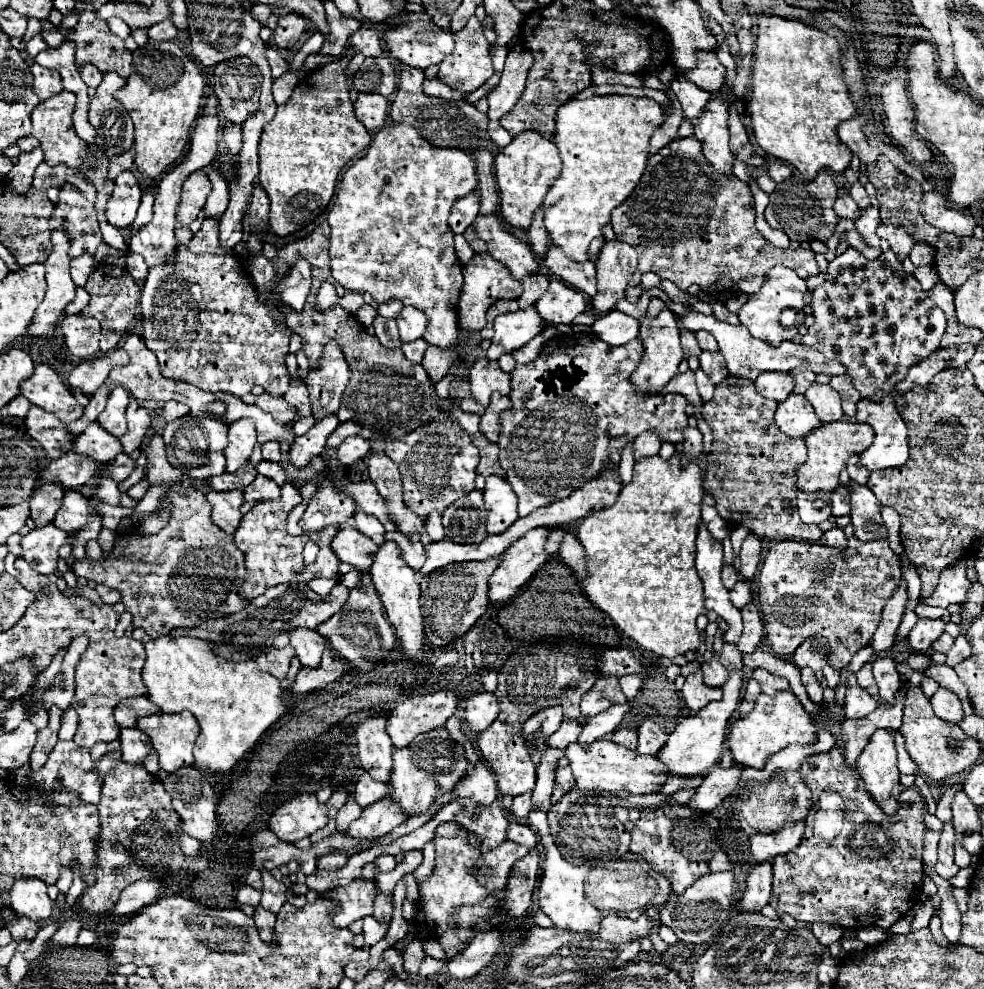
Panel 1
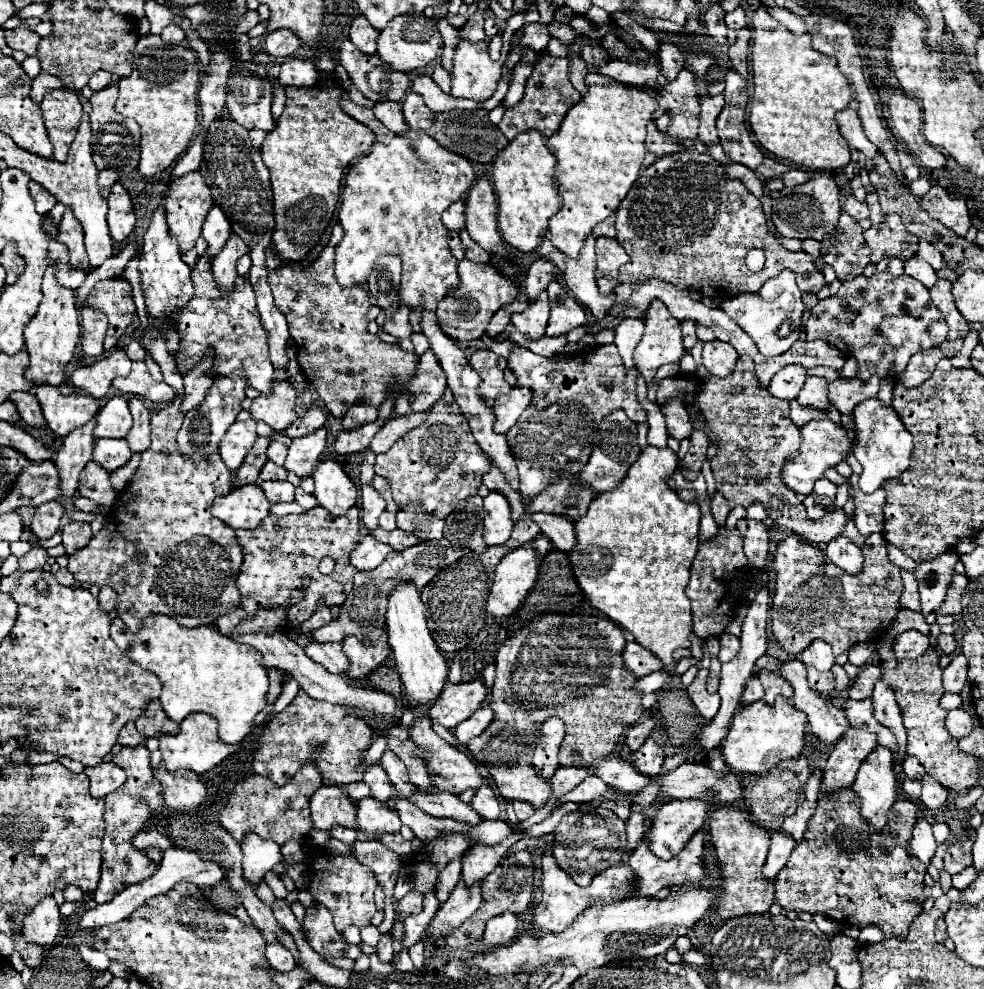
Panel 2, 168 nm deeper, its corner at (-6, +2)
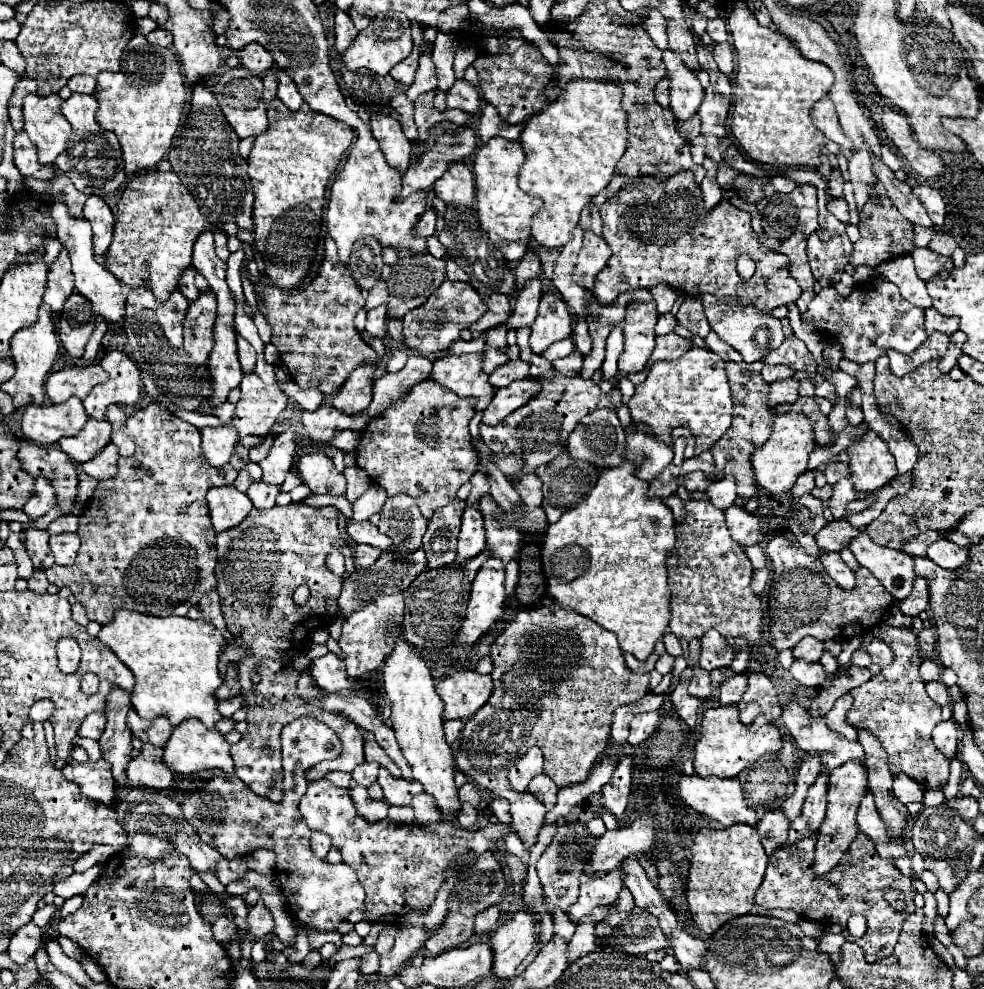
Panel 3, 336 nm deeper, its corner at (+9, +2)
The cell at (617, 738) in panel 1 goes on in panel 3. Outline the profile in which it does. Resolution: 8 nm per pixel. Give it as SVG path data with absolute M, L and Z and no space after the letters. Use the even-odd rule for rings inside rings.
M651 711L651 713L641 713L631 721L631 729L629 729L629 745L639 745L641 741L645 741L657 727L659 727L659 719L661 713L659 711Z

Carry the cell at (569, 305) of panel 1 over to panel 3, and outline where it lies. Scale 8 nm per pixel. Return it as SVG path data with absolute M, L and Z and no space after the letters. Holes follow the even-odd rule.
M553 293L541 297L541 307L535 323L531 325L531 351L541 353L551 343L571 335L571 313L565 307L563 299Z

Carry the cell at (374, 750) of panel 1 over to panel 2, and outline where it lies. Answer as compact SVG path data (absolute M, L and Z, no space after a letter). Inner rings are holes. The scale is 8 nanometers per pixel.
M386 751L380 763L384 765L384 769L386 769L386 773L388 773L394 789L396 789L400 795L408 797L408 795L412 795L412 791L416 791L416 787L414 787L414 785L410 783L410 779L408 779L408 771L406 771L404 763L400 763L400 759L398 759L392 751Z

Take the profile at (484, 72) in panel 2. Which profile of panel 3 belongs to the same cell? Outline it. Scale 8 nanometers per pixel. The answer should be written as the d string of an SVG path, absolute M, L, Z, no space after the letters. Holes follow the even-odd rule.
M455 79L453 87L447 91L447 109L461 109L471 115L479 113L481 97L475 85L471 85L467 79Z

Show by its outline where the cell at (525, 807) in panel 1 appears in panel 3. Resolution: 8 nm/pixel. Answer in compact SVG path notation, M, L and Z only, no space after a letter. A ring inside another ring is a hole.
M493 799L491 801L491 809L493 809L493 813L497 815L497 819L501 821L501 823L511 823L511 815L509 815L509 803L505 803L505 799Z

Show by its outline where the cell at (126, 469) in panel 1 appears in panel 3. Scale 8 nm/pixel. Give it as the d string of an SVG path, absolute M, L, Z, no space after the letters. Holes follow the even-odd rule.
M19 439L17 445L19 445L17 459L21 467L31 477L45 475L55 487L57 505L63 511L69 511L77 497L79 465L69 455L65 455L61 449L55 449L55 447L39 447L27 439Z

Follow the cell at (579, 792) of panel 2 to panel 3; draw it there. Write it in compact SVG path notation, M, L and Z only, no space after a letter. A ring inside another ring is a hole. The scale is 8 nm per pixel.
M317 779L311 781L307 787L307 793L303 795L301 803L299 803L299 811L303 815L303 819L307 821L307 825L313 831L323 831L329 837L333 837L333 845L343 853L343 861L349 863L359 877L359 883L363 885L365 893L367 893L367 901L365 907L369 911L369 915L365 917L367 921L377 921L381 915L407 915L413 909L421 909L427 911L433 901L435 901L435 893L443 883L445 877L445 869L449 865L453 865L455 857L459 853L465 851L475 851L475 855L481 855L485 851L491 849L491 843L495 843L497 839L503 839L509 831L511 825L501 825L498 823L489 823L485 829L481 831L467 831L461 829L449 821L443 823L435 823L435 825L395 825L389 819L383 819L381 823L367 823L353 807L353 801L349 801L349 789L341 789L335 787L331 781L327 779Z

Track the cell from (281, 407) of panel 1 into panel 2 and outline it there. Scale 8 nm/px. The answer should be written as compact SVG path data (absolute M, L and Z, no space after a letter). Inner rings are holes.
M274 381L270 393L260 395L252 401L250 415L254 421L264 421L274 431L282 431L298 417L294 411L294 399L296 391L290 383Z

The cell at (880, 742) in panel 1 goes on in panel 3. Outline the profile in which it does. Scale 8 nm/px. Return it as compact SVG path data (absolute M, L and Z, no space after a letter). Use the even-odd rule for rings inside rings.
M857 759L833 769L829 773L829 799L827 799L827 815L823 825L819 827L819 839L817 839L817 851L815 851L815 871L817 875L829 873L841 857L849 851L849 845L857 837L857 809L865 793L869 791L867 787L867 771L865 765Z

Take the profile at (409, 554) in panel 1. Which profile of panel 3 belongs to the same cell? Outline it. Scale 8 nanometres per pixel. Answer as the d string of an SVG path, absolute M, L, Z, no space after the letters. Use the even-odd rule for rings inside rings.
M351 521L347 525L347 533L355 543L373 545L373 547L379 547L379 549L387 549L393 543L387 535L379 533L379 529L373 523L355 523L355 521Z

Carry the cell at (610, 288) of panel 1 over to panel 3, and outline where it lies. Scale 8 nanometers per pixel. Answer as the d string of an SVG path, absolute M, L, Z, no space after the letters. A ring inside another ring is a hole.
M587 231L583 237L583 247L581 247L581 253L575 265L575 273L573 273L575 283L591 291L595 283L595 275L607 265L609 257L611 257L611 249L605 243L605 239Z

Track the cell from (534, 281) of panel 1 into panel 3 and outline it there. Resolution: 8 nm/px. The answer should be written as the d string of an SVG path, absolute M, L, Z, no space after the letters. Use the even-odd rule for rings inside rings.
M529 249L527 255L519 261L517 269L515 269L515 285L517 289L521 289L525 285L525 281L529 279L535 279L541 275L541 263L539 263L539 257L533 255L533 251Z

